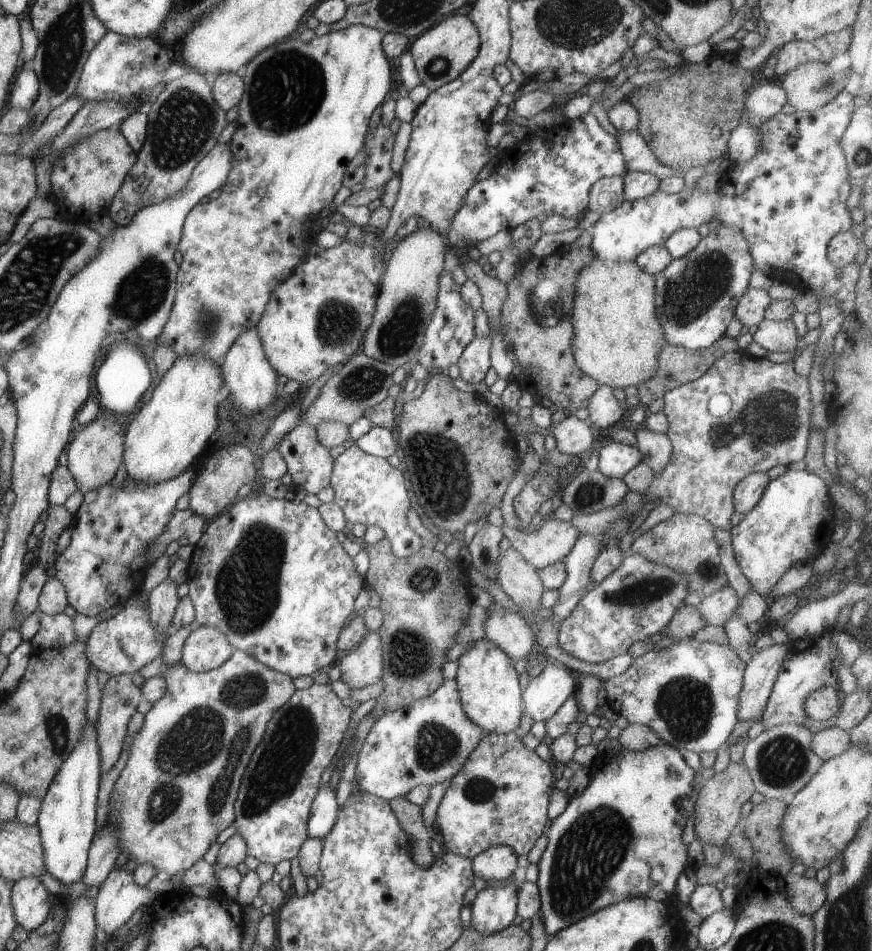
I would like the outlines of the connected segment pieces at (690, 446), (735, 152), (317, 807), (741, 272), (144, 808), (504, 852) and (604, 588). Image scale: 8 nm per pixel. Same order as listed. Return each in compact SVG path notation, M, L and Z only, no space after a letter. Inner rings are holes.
M740 350L726 352L699 378L673 387L662 395L662 399L662 413L667 420L665 435L672 444L671 458L640 492L643 504L649 498L653 504L667 504L674 513L695 514L705 518L714 528L730 531L729 519L734 512L732 490L737 482L749 473L765 473L777 464L787 466L802 459L807 449L811 430L807 377L794 372L791 363L772 363L764 357L749 358ZM715 394L730 398L731 407L723 416L713 416L708 411L709 399Z
M740 122L729 135L726 152L730 159L734 159L739 164L749 162L757 152L759 140L761 140L761 134L757 126Z
M328 784L321 786L310 804L306 836L324 839L337 818L338 810L335 788Z
M719 225L697 242L685 256L671 259L671 262L654 275L655 314L663 334L663 343L669 346L681 346L687 350L705 350L719 336L723 335L727 324L731 322L737 301L747 290L752 272L751 258L745 236L733 226Z
M234 649L229 658L226 658L225 662L219 664L217 668L205 672L194 673L188 671L182 662L177 662L175 666L167 668L165 662L160 658L153 658L151 662L143 664L137 672L144 679L149 677L163 678L165 680L165 694L156 702L152 702L151 708L144 714L143 725L135 732L135 736L131 738L131 742L127 746L125 766L114 782L111 792L109 792L107 806L105 806L107 808L106 820L107 824L115 826L117 834L119 834L117 836L117 846L119 846L120 852L125 852L128 858L133 858L137 864L151 864L156 875L169 878L175 876L175 874L181 875L191 864L195 864L197 860L201 859L204 852L215 842L217 834L235 820L233 805L245 767L251 758L251 754L253 754L253 750L255 750L255 746L257 746L257 742L263 736L265 722L271 718L271 714L273 714L273 710L277 710L277 706L287 702L287 698L293 694L294 687L289 676L271 670L268 666L257 662L255 658L239 649Z
M505 845L490 846L471 859L475 878L481 880L505 880L516 867L517 855Z
M630 551L609 576L592 585L560 623L557 646L583 662L605 662L637 640L651 641L666 628L687 594L685 574Z

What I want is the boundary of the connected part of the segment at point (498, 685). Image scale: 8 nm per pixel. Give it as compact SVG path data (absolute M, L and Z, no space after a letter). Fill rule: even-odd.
M477 640L459 658L454 676L461 708L486 734L507 734L517 728L522 714L522 696L513 668L514 660L489 640Z

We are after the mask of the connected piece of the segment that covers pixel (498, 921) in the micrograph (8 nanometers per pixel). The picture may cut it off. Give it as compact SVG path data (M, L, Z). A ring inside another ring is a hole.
M509 878L505 886L480 890L470 905L470 925L479 934L493 934L508 924L516 915L519 882Z

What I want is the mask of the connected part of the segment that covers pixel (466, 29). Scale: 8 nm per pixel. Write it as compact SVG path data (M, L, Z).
M449 14L435 26L424 30L412 40L409 52L414 62L420 84L430 91L453 80L477 56L480 38L468 15Z

